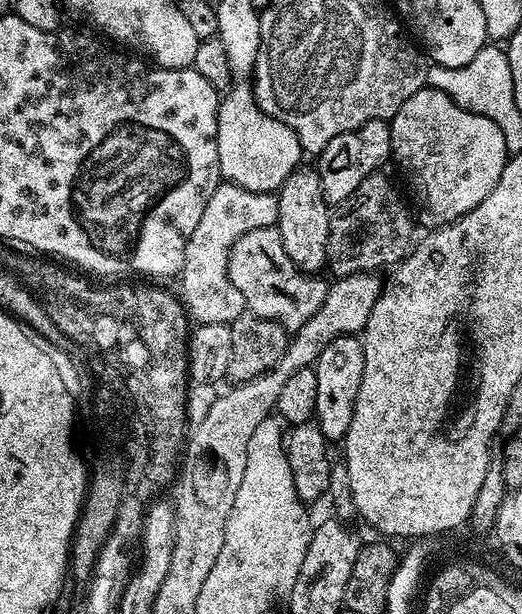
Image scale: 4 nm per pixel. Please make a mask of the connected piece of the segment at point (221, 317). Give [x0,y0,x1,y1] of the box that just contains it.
[180,181,278,325]

